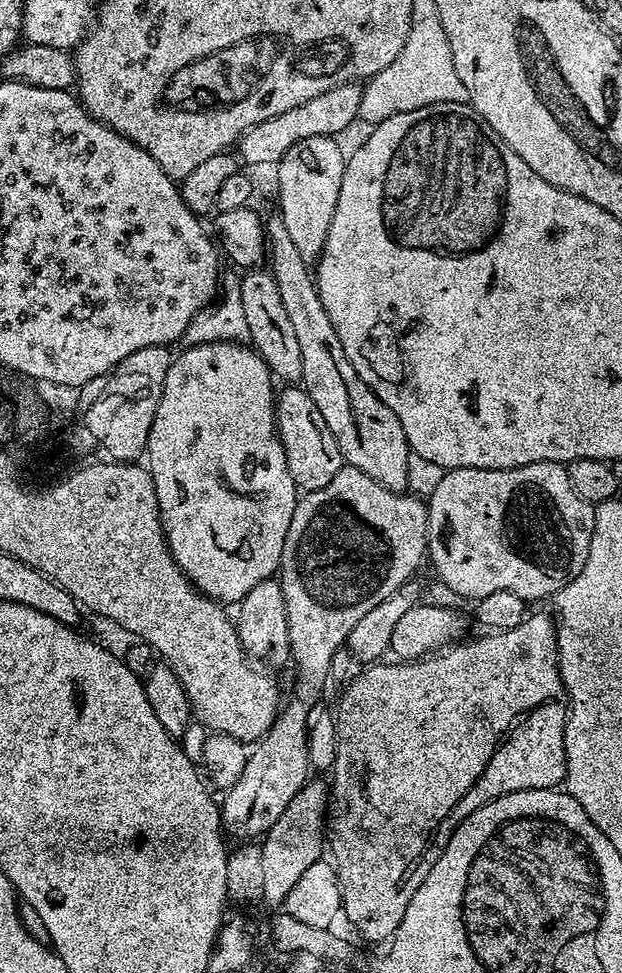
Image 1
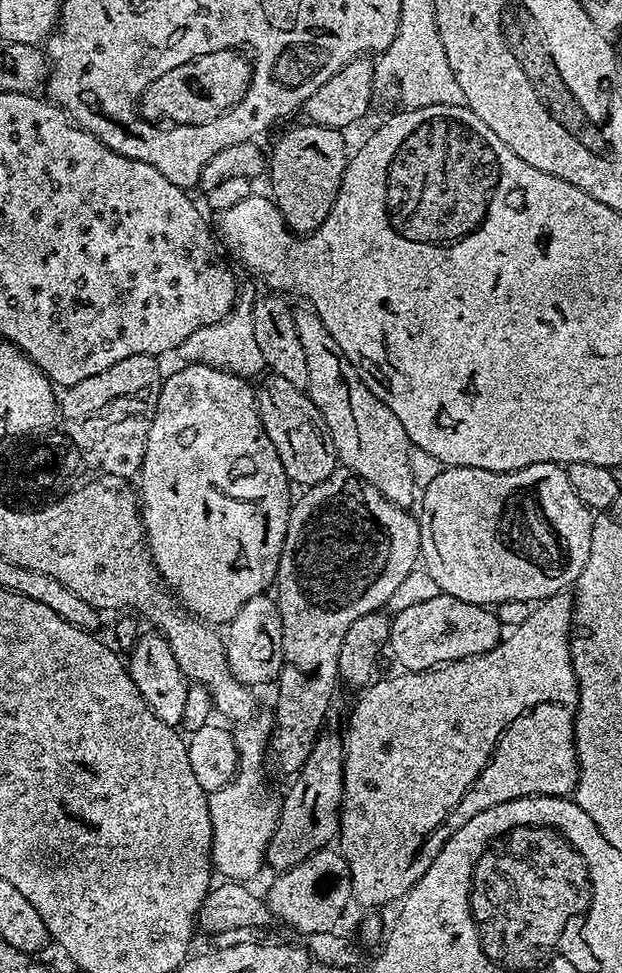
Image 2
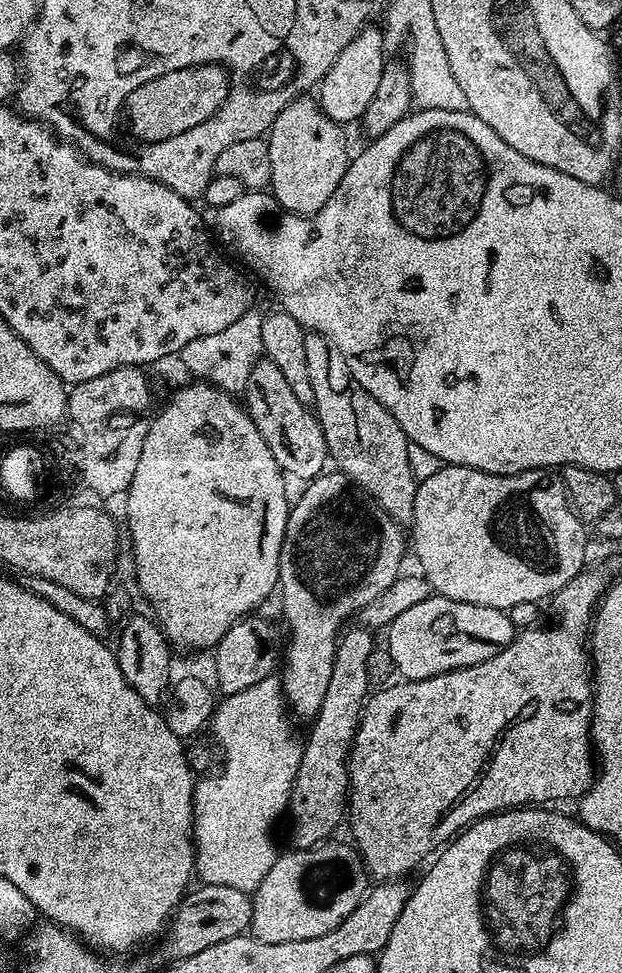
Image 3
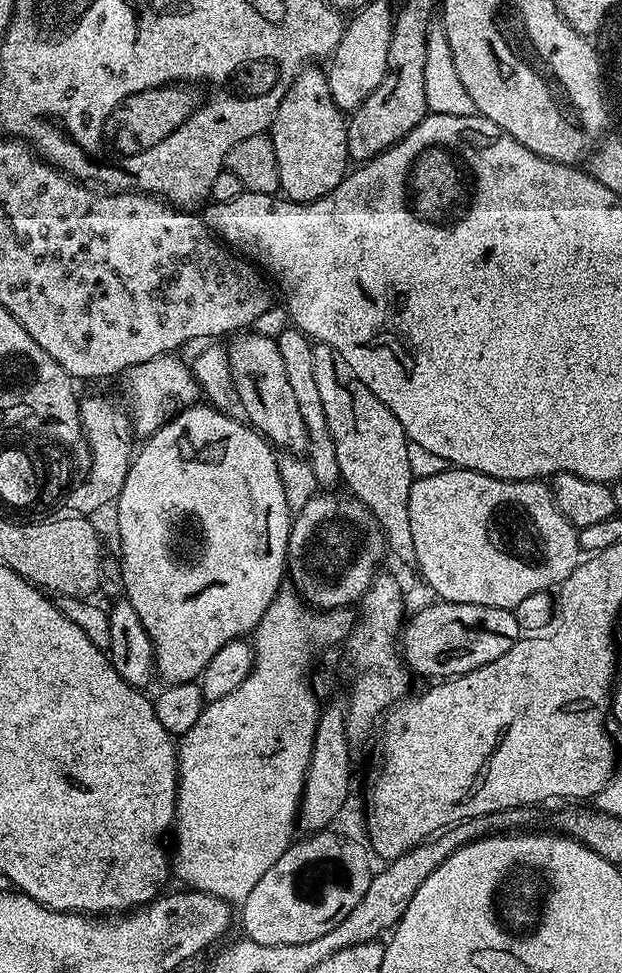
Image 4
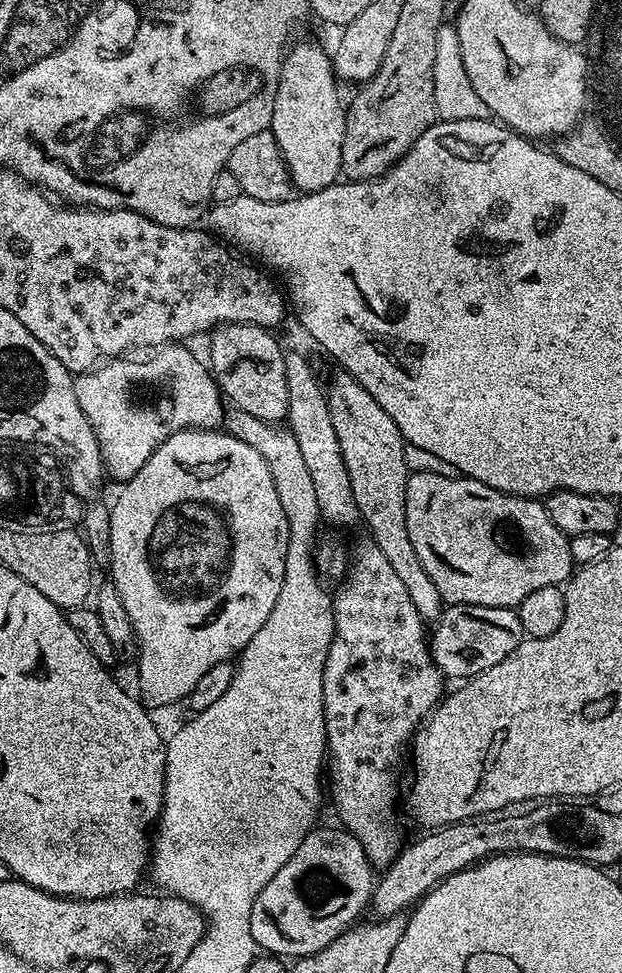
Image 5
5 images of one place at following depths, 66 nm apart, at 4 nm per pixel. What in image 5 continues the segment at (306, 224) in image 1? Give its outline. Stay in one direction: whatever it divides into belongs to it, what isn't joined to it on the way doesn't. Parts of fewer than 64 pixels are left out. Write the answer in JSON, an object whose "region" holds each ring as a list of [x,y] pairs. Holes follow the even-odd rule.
{"region":[[[304,40],[301,44],[293,43],[291,47],[284,53],[284,65],[280,71],[280,85],[276,91],[274,98],[274,114],[272,115],[271,132],[278,142],[280,153],[284,156],[284,161],[288,167],[288,173],[292,179],[293,189],[299,190],[301,193],[307,194],[310,192],[317,192],[326,186],[337,183],[338,177],[341,175],[340,167],[342,166],[342,138],[346,138],[346,104],[345,101],[340,101],[340,92],[336,89],[338,85],[338,77],[333,68],[333,57],[328,52],[324,53],[324,48],[320,44],[315,44],[312,40]]]}

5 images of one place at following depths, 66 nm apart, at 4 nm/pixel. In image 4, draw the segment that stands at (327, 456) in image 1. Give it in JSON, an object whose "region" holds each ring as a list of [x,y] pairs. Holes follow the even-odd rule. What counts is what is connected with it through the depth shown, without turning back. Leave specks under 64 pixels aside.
{"region":[[[240,334],[235,337],[236,340],[232,344],[232,348],[227,349],[228,361],[230,362],[230,374],[232,375],[232,381],[234,382],[234,390],[238,390],[238,398],[242,398],[242,406],[246,406],[246,414],[248,415],[247,423],[251,427],[255,428],[269,444],[275,446],[277,449],[283,450],[288,454],[304,454],[308,451],[308,431],[306,430],[306,422],[302,422],[302,414],[298,410],[298,402],[294,399],[294,389],[290,387],[290,381],[286,374],[286,365],[282,362],[282,354],[278,354],[278,346],[275,339],[270,335],[268,336],[248,336],[252,334]]]}

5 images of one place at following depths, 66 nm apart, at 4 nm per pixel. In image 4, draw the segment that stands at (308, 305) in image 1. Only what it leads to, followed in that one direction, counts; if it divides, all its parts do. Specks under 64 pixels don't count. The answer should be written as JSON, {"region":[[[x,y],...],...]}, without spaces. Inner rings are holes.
{"region":[[[313,343],[312,361],[314,362],[314,382],[318,385],[318,395],[322,397],[322,411],[326,413],[326,426],[334,442],[334,454],[338,458],[340,480],[347,491],[362,501],[374,514],[384,531],[386,548],[400,560],[411,561],[414,557],[414,534],[410,534],[410,486],[414,479],[412,460],[408,457],[410,441],[402,430],[402,422],[390,414],[390,410],[371,392],[353,372],[348,371],[340,355],[325,344]]]}

